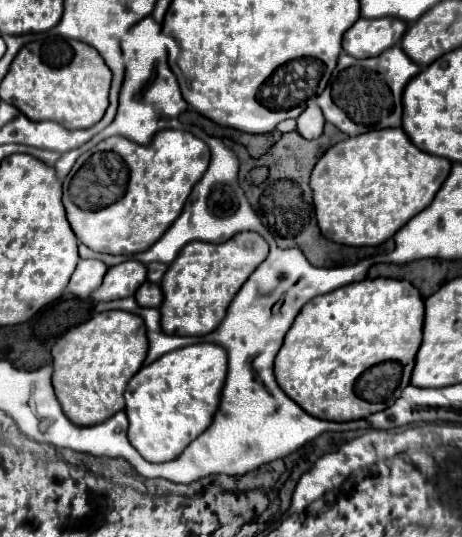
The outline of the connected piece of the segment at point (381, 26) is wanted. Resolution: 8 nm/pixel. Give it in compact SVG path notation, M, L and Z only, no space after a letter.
M359 18L345 34L343 34L343 50L353 58L371 58L395 46L405 34L407 24L399 18L377 18L365 20Z

